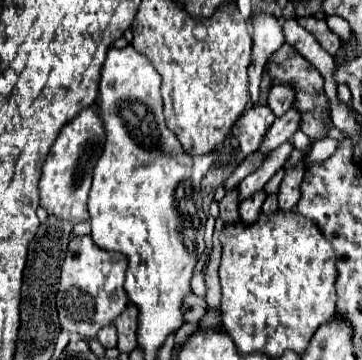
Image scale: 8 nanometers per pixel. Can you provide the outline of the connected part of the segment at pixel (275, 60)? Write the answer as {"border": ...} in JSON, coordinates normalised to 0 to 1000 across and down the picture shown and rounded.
{"border":[[[779,125],[746,164],[746,214],[773,225],[773,231],[801,231],[812,236],[818,247],[818,286],[812,297],[823,297],[834,308],[834,364],[856,381],[856,386],[890,386],[901,381],[901,342],[912,342],[912,325],[906,325],[906,308],[901,308],[901,286],[906,286],[906,269],[895,264],[895,219],[890,208],[834,158],[812,142],[812,131],[801,125]]]}

